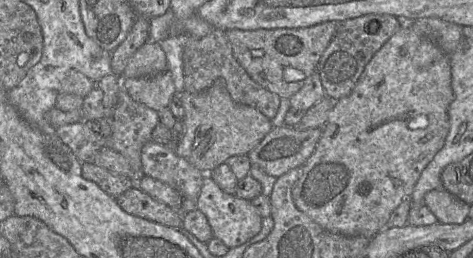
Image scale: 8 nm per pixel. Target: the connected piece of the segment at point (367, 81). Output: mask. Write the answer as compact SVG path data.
M402 22L400 29L389 38L381 49L372 57L365 66L352 92L334 102L327 122L322 127L322 134L313 154L301 168L301 177L292 190L292 197L296 207L318 223L325 231L339 233L346 236L365 236L373 238L377 233L386 228L391 213L405 199L410 199L414 186L422 171L440 151L446 141L450 130L448 108L454 100L451 86L450 57L445 54L434 42L428 38L417 35Z

